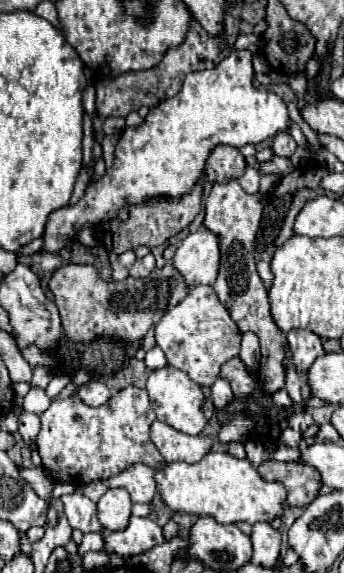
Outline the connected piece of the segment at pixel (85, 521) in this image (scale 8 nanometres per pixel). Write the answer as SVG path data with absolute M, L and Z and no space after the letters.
M76 491L72 495L64 495L62 503L72 529L80 529L82 533L104 533L104 527L96 517L96 503L92 503L88 497L78 495Z

